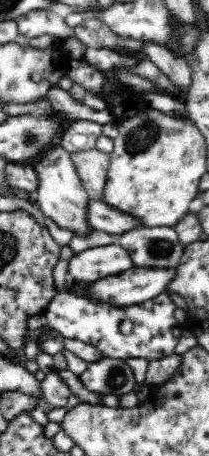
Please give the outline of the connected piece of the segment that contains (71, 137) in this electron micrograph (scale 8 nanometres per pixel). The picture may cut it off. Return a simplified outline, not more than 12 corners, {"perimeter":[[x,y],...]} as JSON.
{"perimeter":[[93,121],[70,123],[60,147],[73,154],[95,147],[102,126]]}

